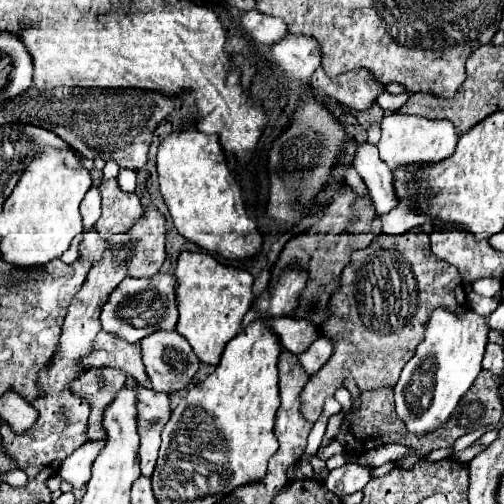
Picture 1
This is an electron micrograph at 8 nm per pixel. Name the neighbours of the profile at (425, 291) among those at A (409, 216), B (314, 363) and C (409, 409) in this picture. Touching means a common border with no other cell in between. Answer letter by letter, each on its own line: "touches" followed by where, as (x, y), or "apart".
A: touches (395, 235)
B: touches (330, 353)
C: touches (424, 335)

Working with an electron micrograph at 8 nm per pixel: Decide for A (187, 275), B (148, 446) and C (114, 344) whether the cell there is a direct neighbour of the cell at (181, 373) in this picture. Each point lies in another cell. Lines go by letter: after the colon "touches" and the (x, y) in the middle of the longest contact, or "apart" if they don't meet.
A: touches (189, 344)
B: touches (158, 391)
C: touches (143, 364)

